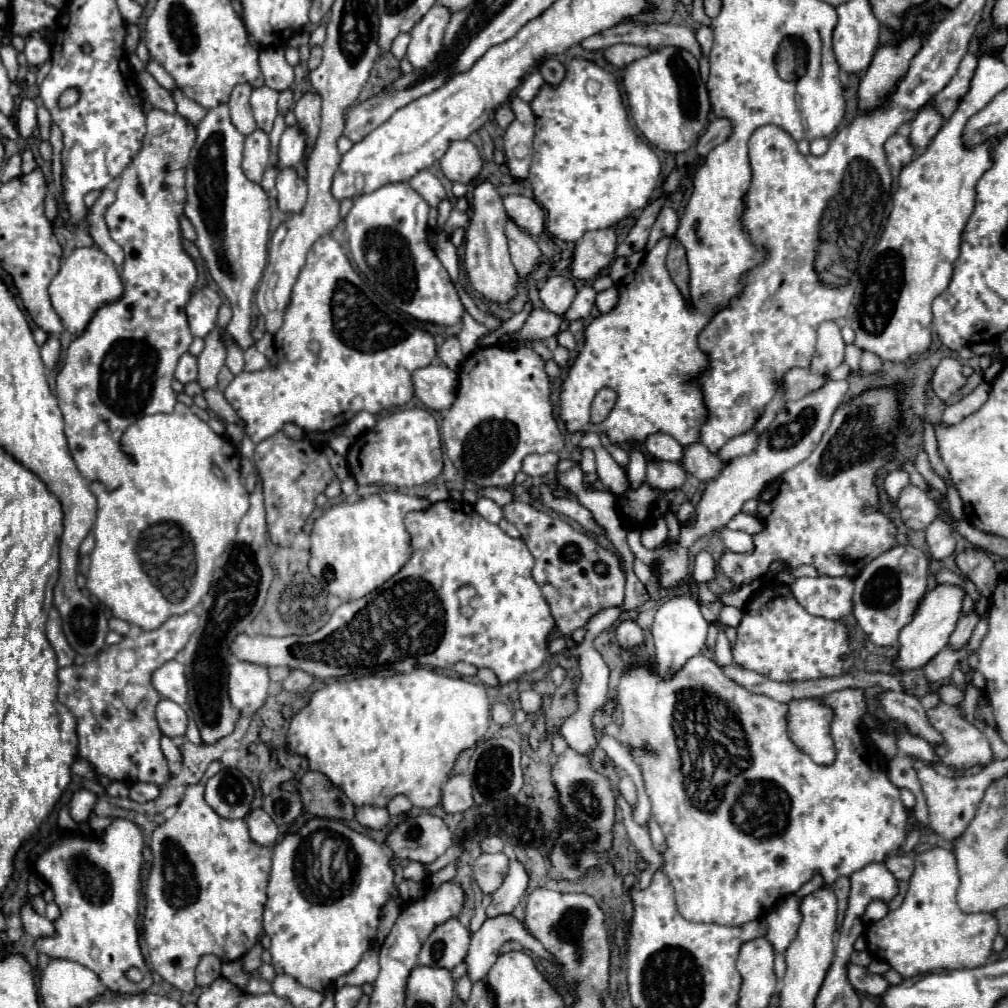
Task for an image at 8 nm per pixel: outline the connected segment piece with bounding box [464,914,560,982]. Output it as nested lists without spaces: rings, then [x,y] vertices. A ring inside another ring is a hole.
[[[510,914],[510,916],[498,916],[494,920],[486,920],[478,932],[472,934],[472,942],[468,948],[468,954],[464,958],[468,966],[468,978],[472,982],[478,982],[486,976],[486,972],[494,966],[500,948],[504,942],[516,940],[536,956],[560,966],[556,958],[534,938],[526,932],[526,928]]]

